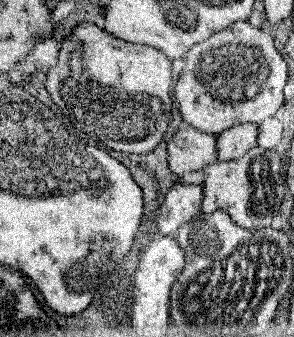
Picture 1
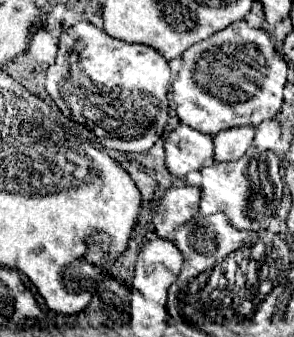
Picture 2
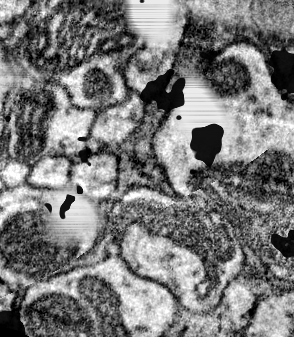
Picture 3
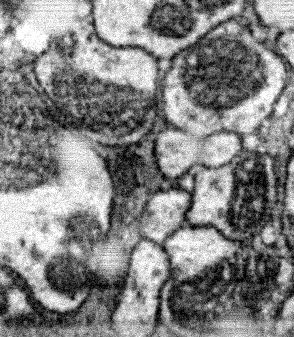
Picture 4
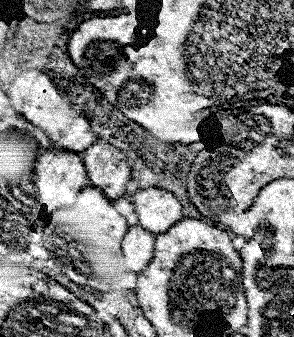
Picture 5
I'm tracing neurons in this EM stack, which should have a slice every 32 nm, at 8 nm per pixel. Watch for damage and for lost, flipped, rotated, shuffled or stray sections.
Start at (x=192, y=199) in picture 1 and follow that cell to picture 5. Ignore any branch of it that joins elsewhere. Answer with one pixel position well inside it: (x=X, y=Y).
(x=108, y=171)

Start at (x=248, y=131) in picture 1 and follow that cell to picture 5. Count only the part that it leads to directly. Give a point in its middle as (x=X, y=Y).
(x=137, y=248)

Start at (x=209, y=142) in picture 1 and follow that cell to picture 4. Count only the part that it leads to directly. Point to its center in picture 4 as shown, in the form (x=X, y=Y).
(x=177, y=151)

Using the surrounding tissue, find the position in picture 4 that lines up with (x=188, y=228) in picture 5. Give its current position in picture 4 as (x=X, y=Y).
(x=173, y=116)

